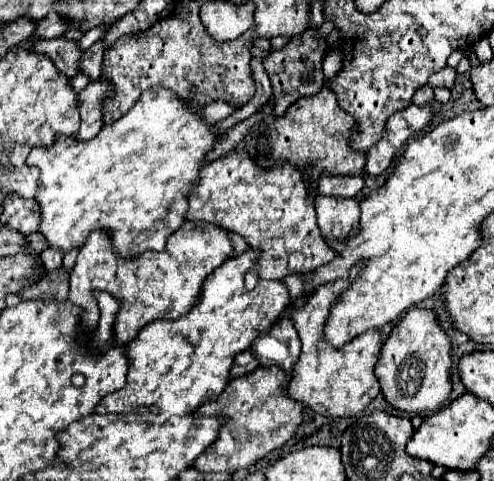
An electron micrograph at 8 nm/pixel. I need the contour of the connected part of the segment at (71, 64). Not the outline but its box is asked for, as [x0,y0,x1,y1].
[30,38,82,78]

